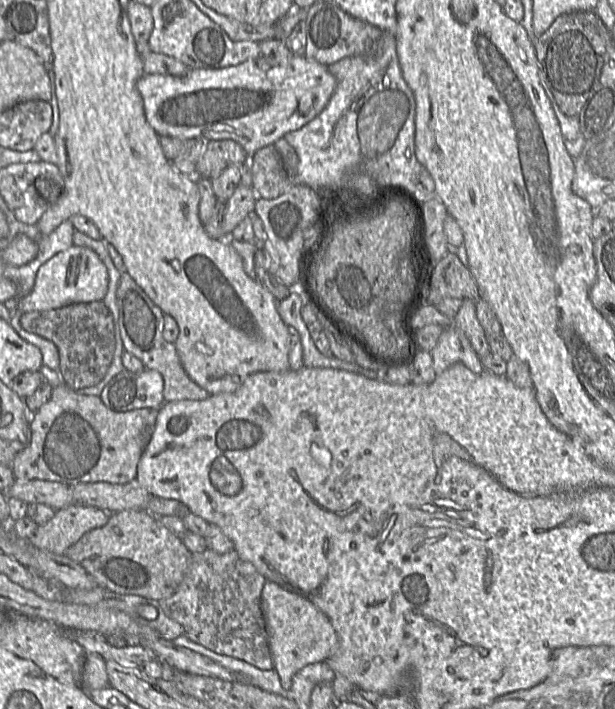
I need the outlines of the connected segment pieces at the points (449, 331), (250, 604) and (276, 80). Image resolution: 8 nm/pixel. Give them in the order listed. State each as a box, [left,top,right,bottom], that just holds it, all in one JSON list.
[[431,324,484,375],[160,548,274,670],[136,56,336,157]]

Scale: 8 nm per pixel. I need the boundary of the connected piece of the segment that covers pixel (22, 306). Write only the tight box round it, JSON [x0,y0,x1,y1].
[16,245,108,313]

